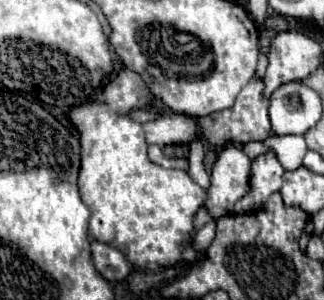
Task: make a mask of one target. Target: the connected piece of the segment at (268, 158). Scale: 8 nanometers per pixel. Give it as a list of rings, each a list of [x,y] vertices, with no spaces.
[[[268,149],[264,155],[252,159],[252,173],[250,173],[250,189],[248,193],[236,203],[236,213],[254,213],[264,207],[266,199],[280,191],[282,187],[282,165],[276,159],[274,151]]]

